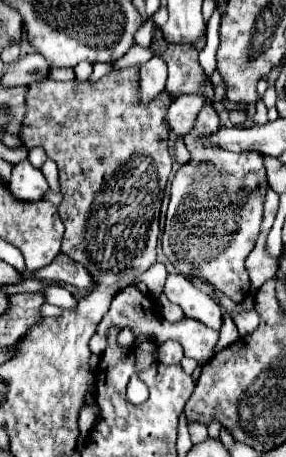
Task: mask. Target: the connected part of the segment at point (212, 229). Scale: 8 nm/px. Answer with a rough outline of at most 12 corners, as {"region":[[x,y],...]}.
{"region":[[151,47],[167,91],[207,99],[185,135],[161,235],[179,273],[239,303],[251,289],[263,157],[205,143],[215,89],[195,47]]}

